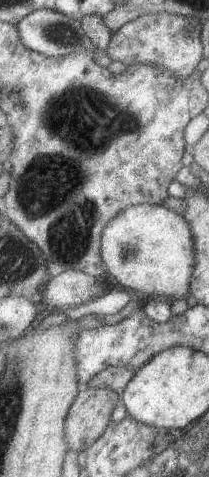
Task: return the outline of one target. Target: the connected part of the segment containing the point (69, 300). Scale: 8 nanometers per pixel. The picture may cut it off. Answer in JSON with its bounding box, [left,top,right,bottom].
[42,271,108,310]

